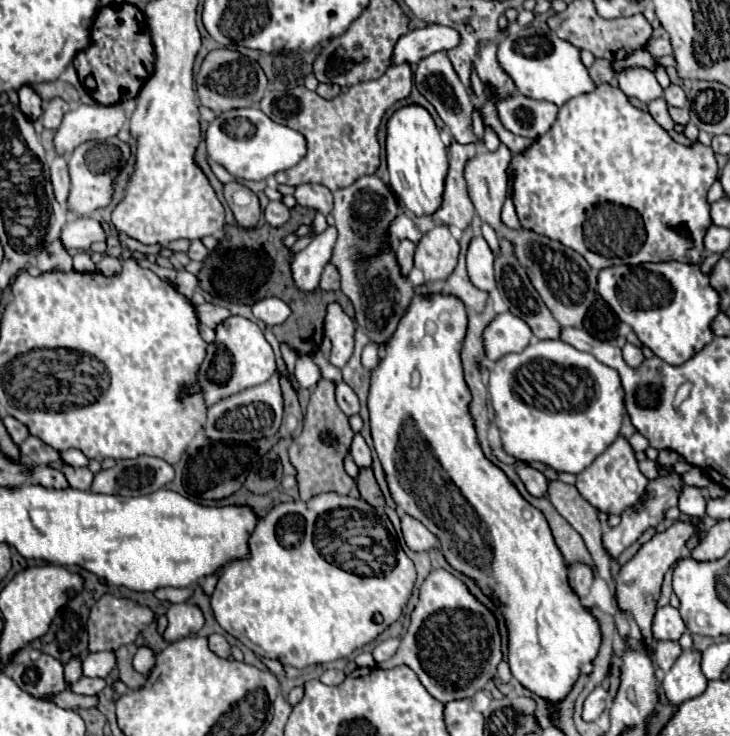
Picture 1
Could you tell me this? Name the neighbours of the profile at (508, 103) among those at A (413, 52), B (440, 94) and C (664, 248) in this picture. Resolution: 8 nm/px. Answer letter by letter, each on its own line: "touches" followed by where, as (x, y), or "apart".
A: apart
B: apart
C: touches (550, 126)

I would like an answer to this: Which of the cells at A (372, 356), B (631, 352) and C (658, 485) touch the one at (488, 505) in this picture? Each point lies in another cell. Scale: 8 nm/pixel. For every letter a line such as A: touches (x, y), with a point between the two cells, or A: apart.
A: touches (379, 359)
B: apart
C: apart

